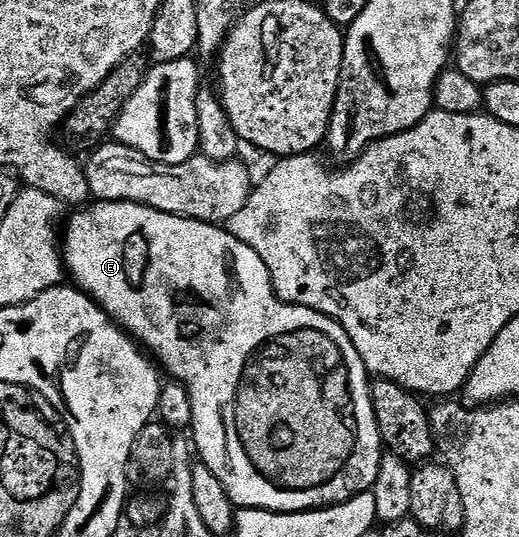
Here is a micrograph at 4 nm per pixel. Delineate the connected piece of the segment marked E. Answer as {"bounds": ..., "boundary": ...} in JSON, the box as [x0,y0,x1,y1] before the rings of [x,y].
{"bounds":[62,200,386,514],"boundary":[[[96,200],[73,214],[76,215],[69,220],[68,231],[62,234],[62,257],[71,281],[85,294],[90,294],[117,326],[127,331],[165,371],[168,369],[172,373],[169,375],[173,379],[184,383],[190,392],[190,404],[194,404],[190,438],[195,453],[199,461],[204,462],[206,468],[218,476],[218,480],[222,480],[222,488],[226,488],[230,500],[237,507],[274,510],[277,514],[299,514],[306,510],[335,506],[356,494],[371,491],[372,485],[378,480],[378,468],[386,447],[380,440],[378,420],[374,416],[372,382],[368,369],[362,356],[358,356],[358,348],[354,348],[350,336],[346,336],[340,323],[309,306],[292,306],[289,302],[280,301],[272,287],[270,272],[266,272],[266,264],[262,264],[262,256],[258,256],[254,248],[238,240],[223,225],[199,222],[170,212],[158,212],[158,208],[150,208],[141,202]]]}

